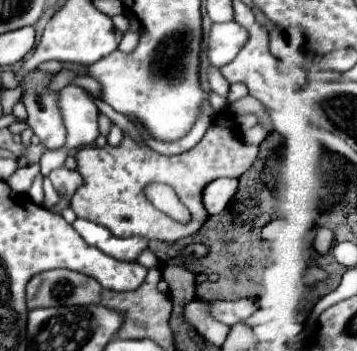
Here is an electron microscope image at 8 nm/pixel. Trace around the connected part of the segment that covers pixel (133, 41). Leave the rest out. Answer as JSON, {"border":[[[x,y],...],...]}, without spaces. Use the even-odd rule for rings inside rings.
{"border":[[[128,16],[128,18],[130,18],[130,30],[124,34],[124,38],[122,38],[120,46],[118,46],[118,50],[126,52],[126,54],[134,52],[134,48],[138,46],[138,28],[140,28],[140,24],[138,24],[138,20],[134,16]]]}

